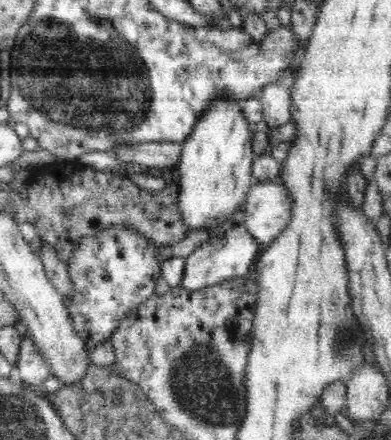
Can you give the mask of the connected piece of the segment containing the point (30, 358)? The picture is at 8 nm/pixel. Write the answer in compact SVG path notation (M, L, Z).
M26 335L22 337L16 367L19 370L19 378L29 385L41 386L43 381L50 377L45 357L41 355L35 342Z

